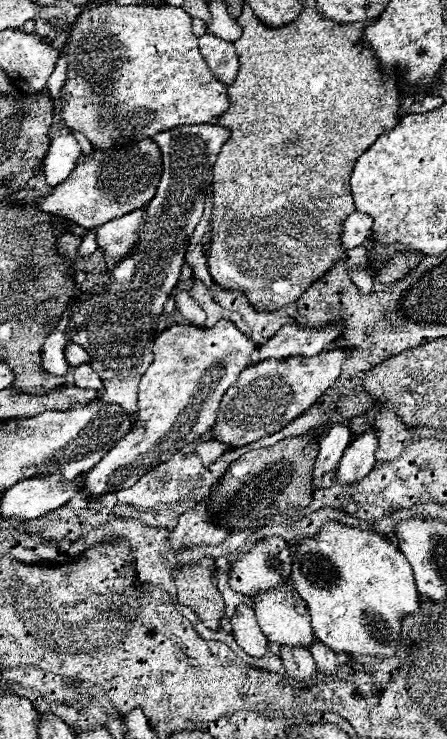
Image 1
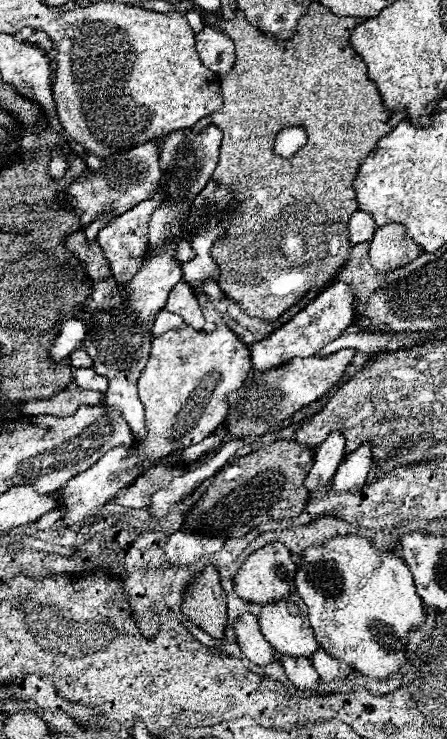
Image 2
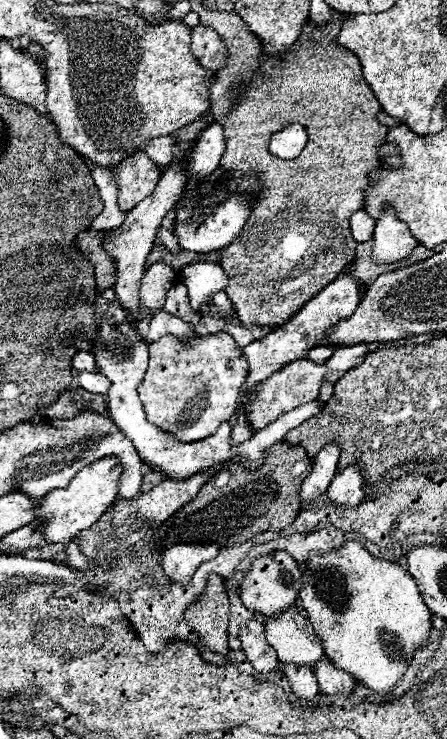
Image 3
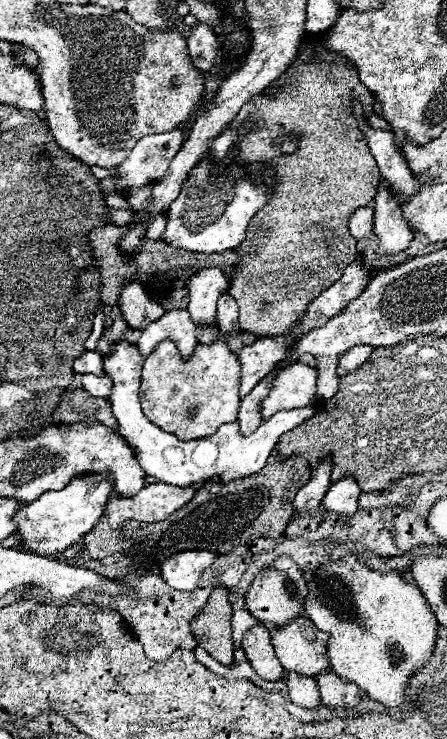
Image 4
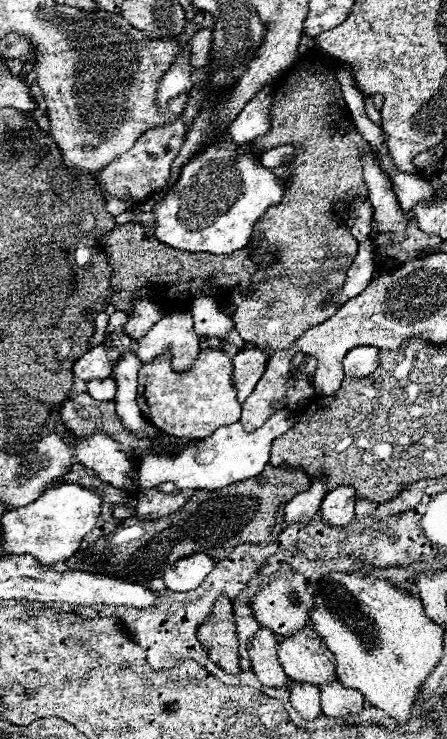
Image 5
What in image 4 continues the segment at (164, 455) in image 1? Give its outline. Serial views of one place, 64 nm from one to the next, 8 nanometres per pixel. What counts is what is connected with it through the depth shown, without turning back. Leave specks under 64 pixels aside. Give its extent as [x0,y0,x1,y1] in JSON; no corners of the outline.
[14,338,240,556]

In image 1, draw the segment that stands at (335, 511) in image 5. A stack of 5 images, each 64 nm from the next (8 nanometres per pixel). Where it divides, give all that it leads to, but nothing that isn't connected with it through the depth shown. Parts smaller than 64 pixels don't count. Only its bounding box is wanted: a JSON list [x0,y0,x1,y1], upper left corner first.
[338,428,378,482]

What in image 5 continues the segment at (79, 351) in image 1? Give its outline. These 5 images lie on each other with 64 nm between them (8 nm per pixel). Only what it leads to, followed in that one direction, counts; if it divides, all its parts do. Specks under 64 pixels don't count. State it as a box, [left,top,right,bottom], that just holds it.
[74,346,112,380]

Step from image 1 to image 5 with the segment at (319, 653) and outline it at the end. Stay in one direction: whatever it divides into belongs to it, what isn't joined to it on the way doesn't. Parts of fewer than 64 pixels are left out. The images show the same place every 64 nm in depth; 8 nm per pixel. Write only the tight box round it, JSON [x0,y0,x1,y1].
[320,680,364,718]

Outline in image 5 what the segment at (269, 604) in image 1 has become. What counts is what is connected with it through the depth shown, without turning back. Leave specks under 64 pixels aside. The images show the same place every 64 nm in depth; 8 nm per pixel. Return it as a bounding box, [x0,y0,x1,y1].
[278,624,336,686]

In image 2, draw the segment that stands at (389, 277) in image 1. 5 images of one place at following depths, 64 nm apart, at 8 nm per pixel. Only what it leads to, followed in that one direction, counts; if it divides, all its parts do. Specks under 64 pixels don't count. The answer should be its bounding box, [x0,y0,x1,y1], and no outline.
[370,224,420,274]

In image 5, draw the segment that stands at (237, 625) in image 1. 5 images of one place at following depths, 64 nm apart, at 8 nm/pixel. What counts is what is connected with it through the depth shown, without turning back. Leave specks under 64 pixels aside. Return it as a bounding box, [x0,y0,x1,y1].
[246,628,288,688]

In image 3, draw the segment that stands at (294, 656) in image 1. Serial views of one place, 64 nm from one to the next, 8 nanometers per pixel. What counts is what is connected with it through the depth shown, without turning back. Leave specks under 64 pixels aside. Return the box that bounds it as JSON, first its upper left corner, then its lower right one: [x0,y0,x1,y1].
[282,664,318,700]

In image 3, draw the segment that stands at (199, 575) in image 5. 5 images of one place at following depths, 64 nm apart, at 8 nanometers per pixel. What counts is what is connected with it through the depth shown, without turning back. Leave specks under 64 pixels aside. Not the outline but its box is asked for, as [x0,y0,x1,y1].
[162,542,220,584]

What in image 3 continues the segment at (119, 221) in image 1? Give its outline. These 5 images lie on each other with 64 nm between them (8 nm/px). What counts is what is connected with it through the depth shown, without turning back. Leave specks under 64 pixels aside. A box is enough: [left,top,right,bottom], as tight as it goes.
[104,164,184,320]

